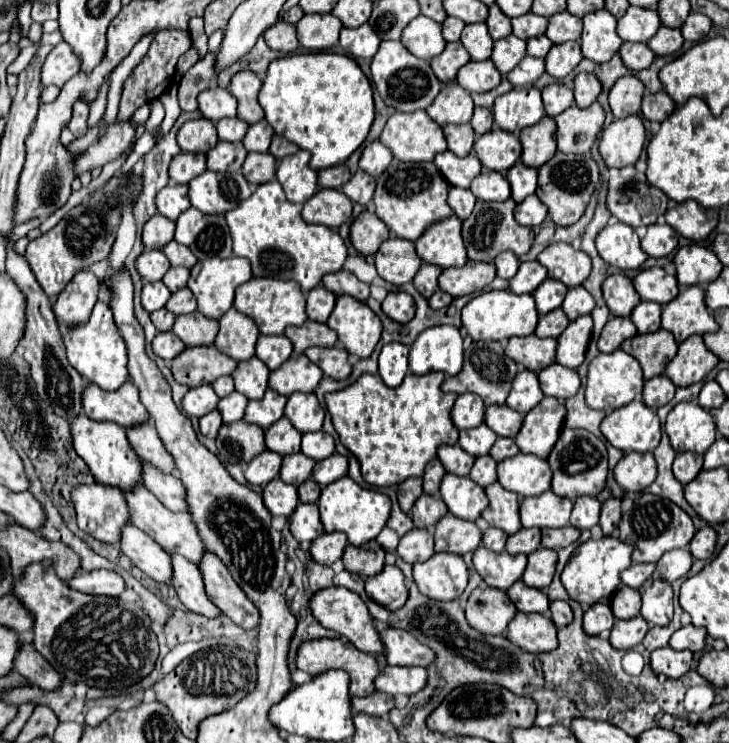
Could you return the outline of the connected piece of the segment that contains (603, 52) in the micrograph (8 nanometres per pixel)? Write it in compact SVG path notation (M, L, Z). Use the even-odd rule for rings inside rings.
M607 9L583 17L583 35L581 35L583 55L595 63L609 61L623 45L615 27L617 19L611 17Z

